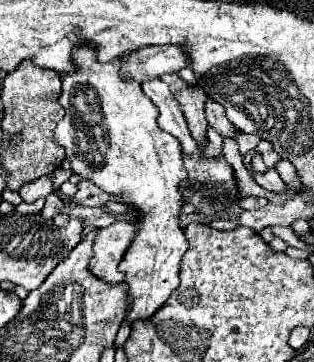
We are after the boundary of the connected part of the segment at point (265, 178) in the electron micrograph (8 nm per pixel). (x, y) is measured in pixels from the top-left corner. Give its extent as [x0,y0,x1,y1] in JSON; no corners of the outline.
[253,171,287,193]

